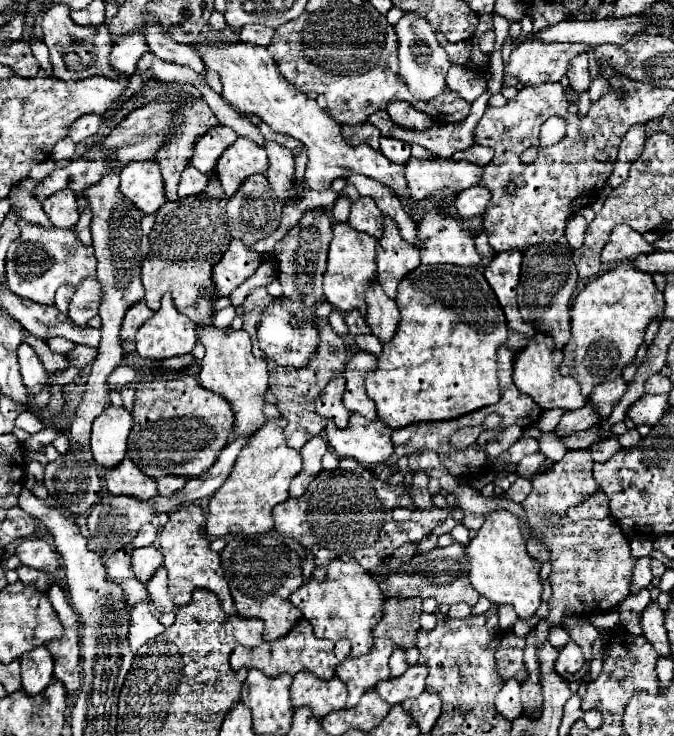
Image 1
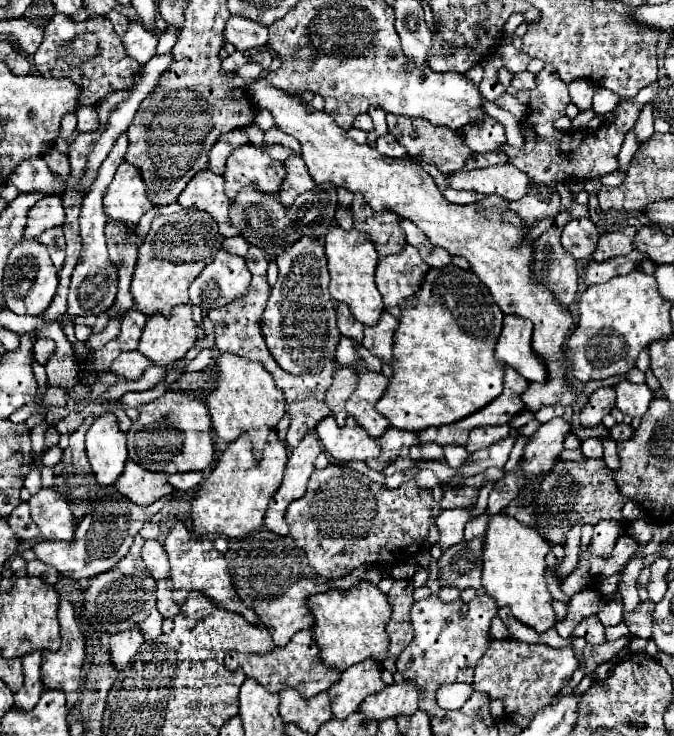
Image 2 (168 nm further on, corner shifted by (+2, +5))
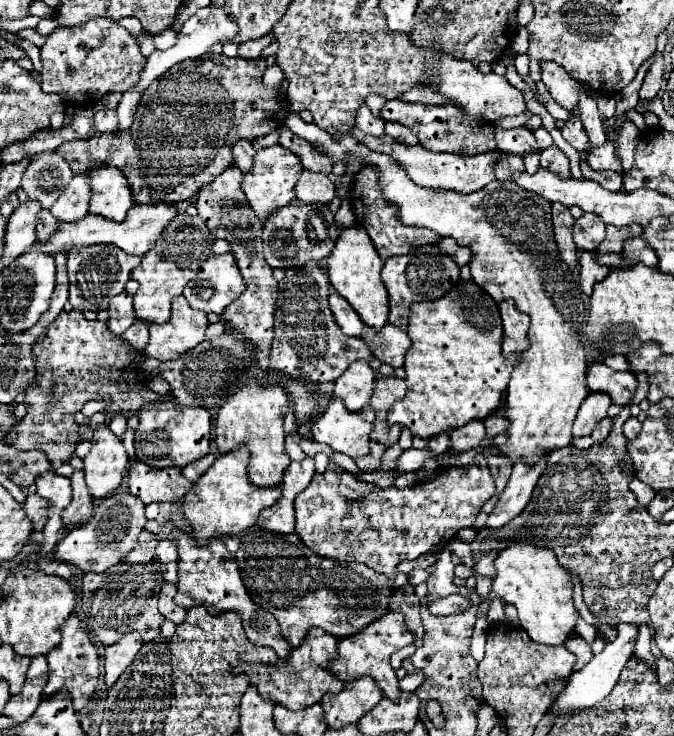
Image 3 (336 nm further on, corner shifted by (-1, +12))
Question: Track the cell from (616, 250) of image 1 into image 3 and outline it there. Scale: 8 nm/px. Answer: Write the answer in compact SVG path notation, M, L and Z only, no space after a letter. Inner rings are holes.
M607 226L607 238L603 240L603 244L597 248L597 252L601 254L609 254L609 252L621 252L623 244L627 238L639 236L635 226L623 226L623 228L615 228L615 226Z

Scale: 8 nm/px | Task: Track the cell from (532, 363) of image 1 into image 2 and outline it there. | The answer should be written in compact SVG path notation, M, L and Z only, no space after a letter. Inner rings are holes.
M518 315L504 317L504 327L496 345L496 359L504 359L508 367L516 369L528 381L546 381L546 363L542 363L542 359L532 351L532 323L528 319L522 319Z

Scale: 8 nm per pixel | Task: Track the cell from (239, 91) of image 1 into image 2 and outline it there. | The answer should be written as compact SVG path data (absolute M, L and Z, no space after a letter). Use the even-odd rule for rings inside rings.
M262 77L248 87L248 95L260 109L268 109L274 115L280 131L298 139L302 145L302 159L318 185L330 181L336 187L362 193L374 211L390 211L400 219L412 221L428 235L432 245L446 249L450 255L464 257L470 263L470 269L490 289L494 301L504 313L516 313L534 323L532 349L544 363L548 363L548 377L546 383L528 383L526 393L522 393L522 403L528 411L536 413L546 405L576 403L580 391L568 381L562 347L574 325L572 311L558 307L558 299L554 299L550 287L544 287L544 283L532 275L532 241L522 243L524 235L530 233L530 227L522 227L522 219L506 207L504 199L498 199L498 195L486 195L470 205L448 203L426 171L418 169L408 159L390 159L380 155L366 143L364 131L344 131L324 111L306 113L308 105L300 103L298 95L292 97L282 89L272 87Z

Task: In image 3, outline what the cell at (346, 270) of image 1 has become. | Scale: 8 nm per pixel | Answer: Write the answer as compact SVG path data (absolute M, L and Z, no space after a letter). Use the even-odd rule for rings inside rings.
M361 226L345 228L335 242L333 252L327 258L327 270L329 270L331 286L353 306L353 310L361 316L361 320L373 328L385 326L387 316L389 316L387 290L385 290L381 276L379 276L381 268L383 268L383 260L377 254L369 234Z

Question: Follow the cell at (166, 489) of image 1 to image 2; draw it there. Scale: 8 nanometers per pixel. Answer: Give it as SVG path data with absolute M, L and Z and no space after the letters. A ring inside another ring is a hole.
M176 473L176 475L168 477L170 485L178 491L188 491L188 489L196 487L198 483L202 483L202 479L204 479L204 473Z

